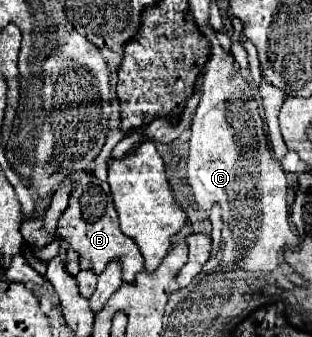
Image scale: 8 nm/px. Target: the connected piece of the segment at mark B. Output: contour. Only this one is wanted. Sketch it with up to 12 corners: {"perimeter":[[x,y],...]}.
{"perimeter":[[78,171],[56,231],[102,273],[122,261],[122,279],[144,269],[120,231],[108,183]]}

